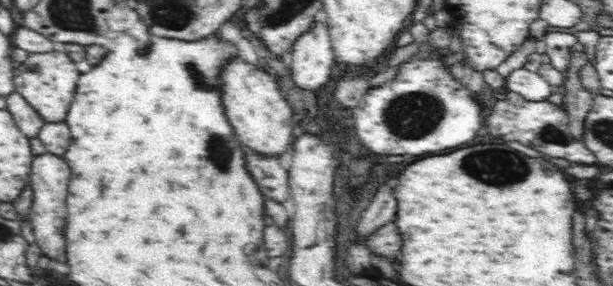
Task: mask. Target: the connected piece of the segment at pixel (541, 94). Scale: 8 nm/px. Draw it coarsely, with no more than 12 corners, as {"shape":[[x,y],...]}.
{"shape":[[511,71],[506,89],[526,101],[546,101],[556,91],[538,72]]}

